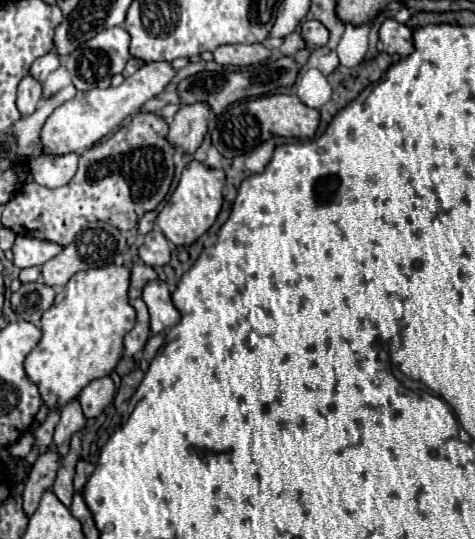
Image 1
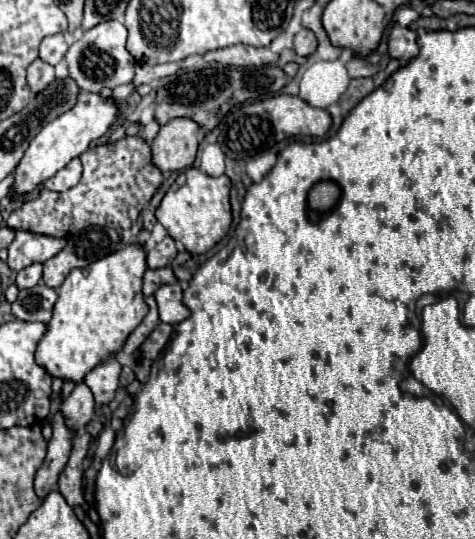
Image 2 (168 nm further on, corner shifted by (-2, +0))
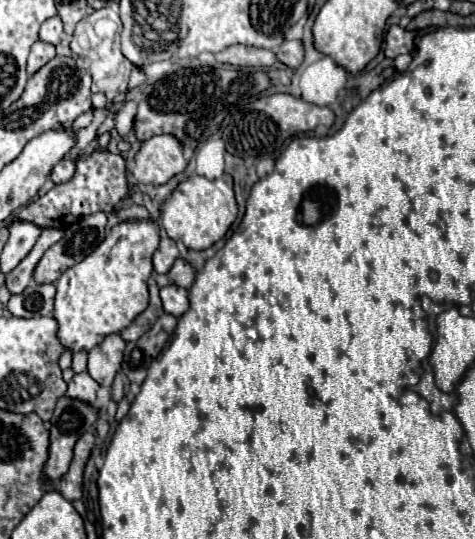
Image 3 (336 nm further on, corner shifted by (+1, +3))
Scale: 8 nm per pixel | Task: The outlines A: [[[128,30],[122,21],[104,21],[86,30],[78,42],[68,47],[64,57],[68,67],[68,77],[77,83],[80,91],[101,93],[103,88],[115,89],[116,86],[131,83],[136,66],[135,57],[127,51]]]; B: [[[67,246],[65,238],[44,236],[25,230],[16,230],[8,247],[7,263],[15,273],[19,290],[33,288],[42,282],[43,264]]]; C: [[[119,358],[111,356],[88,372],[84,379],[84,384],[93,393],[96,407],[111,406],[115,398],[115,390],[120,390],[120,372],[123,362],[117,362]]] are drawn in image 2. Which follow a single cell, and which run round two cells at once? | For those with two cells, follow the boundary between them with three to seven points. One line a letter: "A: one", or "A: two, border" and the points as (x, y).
A: one
B: two, border (41, 265), (38, 262), (31, 263), (15, 273)
C: one

